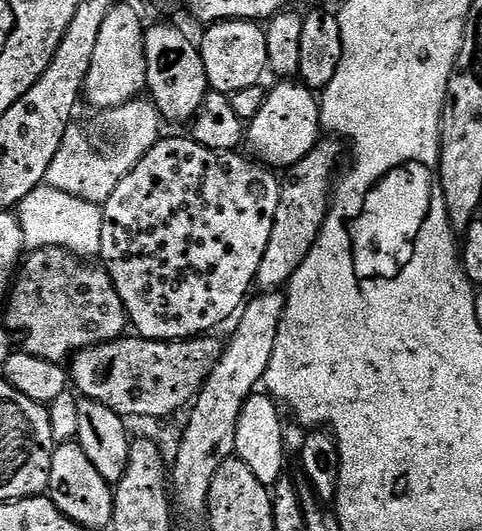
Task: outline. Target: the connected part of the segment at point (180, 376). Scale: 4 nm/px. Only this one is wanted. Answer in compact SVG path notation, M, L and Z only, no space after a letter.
M216 337L174 343L128 338L96 343L76 352L70 360L70 383L83 398L98 401L122 416L137 415L140 419L164 419L175 411L183 412L204 388L225 348L221 340L212 339Z

